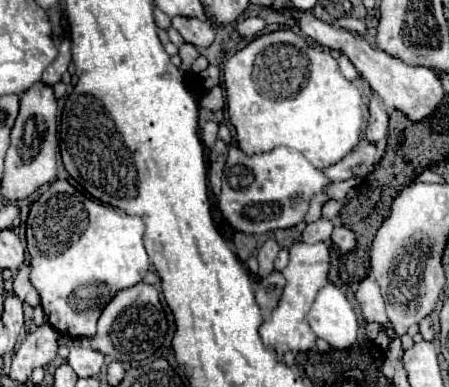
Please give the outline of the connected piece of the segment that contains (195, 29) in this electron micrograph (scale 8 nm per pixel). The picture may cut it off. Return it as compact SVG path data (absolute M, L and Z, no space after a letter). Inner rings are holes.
M174 17L172 27L186 39L186 43L192 43L196 47L208 47L214 41L214 29L208 23L192 17Z

